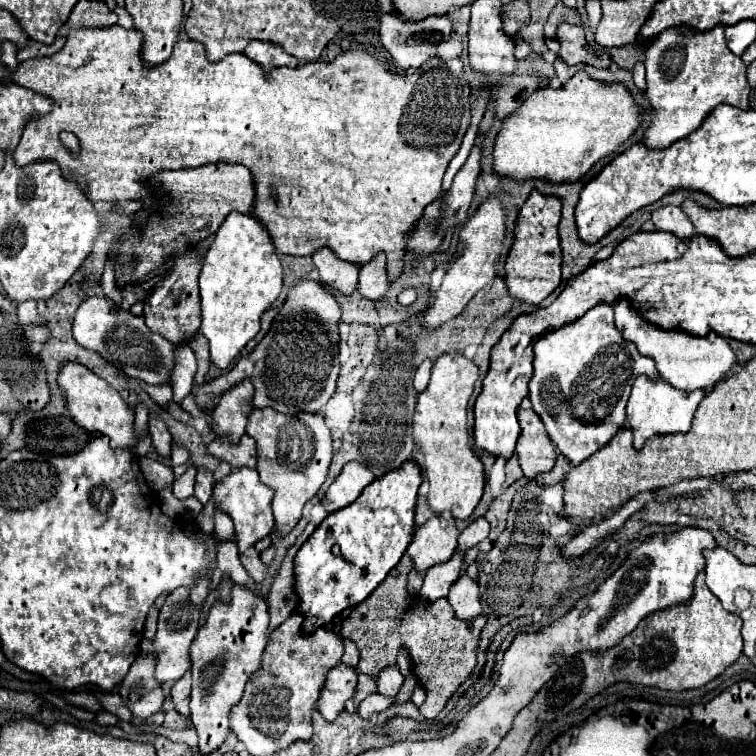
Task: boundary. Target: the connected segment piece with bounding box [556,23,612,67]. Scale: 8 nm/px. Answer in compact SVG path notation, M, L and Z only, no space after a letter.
M560 23L556 31L556 39L560 41L560 59L568 65L590 63L594 67L610 67L610 55L594 55L588 49L586 33L580 25Z

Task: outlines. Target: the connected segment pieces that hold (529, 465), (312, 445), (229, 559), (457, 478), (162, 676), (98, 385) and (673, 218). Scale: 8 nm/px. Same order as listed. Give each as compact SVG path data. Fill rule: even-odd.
M518 409L518 421L522 433L518 437L516 455L524 475L528 479L534 479L536 475L550 471L554 467L556 453L540 417L534 411Z
M264 407L264 409L252 409L248 435L256 439L258 447L256 471L260 473L260 481L270 489L274 489L272 509L278 533L280 535L290 533L292 527L302 517L304 503L316 495L316 491L326 479L326 471L332 461L330 429L324 423L324 415L314 415L314 413L286 415L274 411L272 407ZM274 439L276 439L276 455L274 455Z
M226 541L224 547L222 547L222 553L218 553L218 567L214 571L214 585L220 583L220 577L224 573L228 573L232 581L238 581L238 583L252 589L257 595L261 595L257 583L248 575L246 569L242 567L242 563L238 559L238 547L236 547L234 541Z
M444 353L434 361L428 387L418 395L412 437L420 451L424 477L428 481L428 507L434 513L450 511L454 519L468 519L484 491L484 467L474 453L468 435L466 405L478 377L474 361L460 353Z
M186 587L176 589L172 595L168 595L166 603L160 609L158 629L156 629L154 639L152 641L144 639L140 645L140 653L152 653L152 657L156 657L156 679L160 683L174 683L190 669L188 645L192 645L192 641L198 633L198 627L200 627L200 613L190 603L188 589Z
M74 361L60 363L58 387L60 387L62 395L64 395L66 409L68 409L70 417L74 419L76 425L80 425L80 427L84 427L88 431L98 431L102 435L108 435L112 449L132 447L136 443L134 429L132 429L134 413L124 403L124 399L116 393L116 389L112 389L106 381L102 381L98 375L94 375L88 367L84 367L80 363L74 363Z
M666 205L656 209L652 213L652 223L656 225L658 231L670 231L678 237L692 237L696 233L688 215L676 205Z

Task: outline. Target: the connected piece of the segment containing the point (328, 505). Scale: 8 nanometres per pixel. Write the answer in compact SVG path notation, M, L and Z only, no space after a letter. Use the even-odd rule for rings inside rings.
M356 461L346 463L322 499L324 509L328 513L334 513L354 503L360 497L362 489L372 481L374 481L374 475L364 465L358 465Z

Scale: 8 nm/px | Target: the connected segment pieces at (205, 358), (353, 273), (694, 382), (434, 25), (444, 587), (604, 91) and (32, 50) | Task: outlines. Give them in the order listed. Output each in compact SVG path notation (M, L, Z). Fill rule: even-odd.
M198 333L188 345L192 347L192 351L196 353L196 359L198 359L198 371L196 371L194 381L196 381L198 385L204 385L204 383L206 383L206 373L208 373L208 367L210 367L208 339L206 339L202 333Z
M324 247L312 255L312 261L320 273L320 281L338 289L342 293L352 293L358 283L358 265L348 261L338 261L332 249Z
M616 301L614 307L614 325L620 329L624 339L632 341L640 355L652 357L660 379L670 383L682 391L696 391L696 389L710 389L720 379L724 379L736 363L736 355L728 345L728 339L712 333L712 337L692 337L682 333L680 329L660 329L650 321L640 319L636 311L628 305L628 301Z
M384 15L380 19L380 41L390 53L396 69L416 71L430 57L436 57L436 47L442 41L448 41L452 33L452 23L446 17L426 17L424 21L402 21L394 15Z
M452 555L450 561L434 565L432 569L428 569L424 573L424 585L420 589L420 597L428 603L432 603L440 597L446 597L450 585L458 579L462 559L464 559L464 555Z
M578 71L566 87L536 89L516 111L502 119L502 129L498 131L492 147L492 171L500 179L514 183L544 181L550 185L560 185L580 181L600 159L614 153L640 129L642 115L642 107L624 83L604 83L592 79L584 71Z
M30 41L26 49L18 51L18 59L22 61L22 59L32 59L32 57L46 57L46 55L52 55L52 53L56 53L56 43L48 47L48 45L40 45L36 41Z

